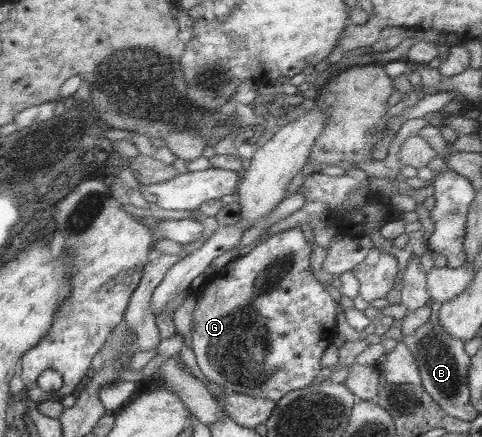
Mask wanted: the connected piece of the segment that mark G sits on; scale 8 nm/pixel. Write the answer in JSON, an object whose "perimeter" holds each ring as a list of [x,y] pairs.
{"perimeter":[[[293,227],[277,232],[274,235],[265,238],[263,242],[257,244],[247,254],[232,259],[225,266],[214,271],[209,277],[206,277],[199,289],[193,290],[195,295],[195,307],[191,315],[191,351],[195,356],[197,367],[205,379],[217,383],[224,387],[224,393],[239,393],[259,397],[263,399],[272,399],[276,402],[281,399],[288,391],[298,390],[309,385],[316,375],[321,371],[320,357],[323,351],[331,344],[337,336],[336,331],[336,309],[333,299],[329,296],[329,290],[323,288],[311,273],[309,266],[309,255],[311,255],[311,244],[305,240],[299,227]]]}

